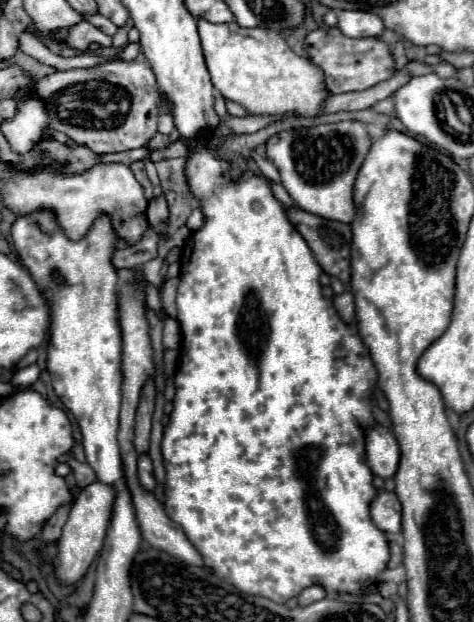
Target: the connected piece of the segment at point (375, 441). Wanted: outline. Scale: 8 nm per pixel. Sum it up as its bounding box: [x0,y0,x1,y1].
[367,424,399,478]

